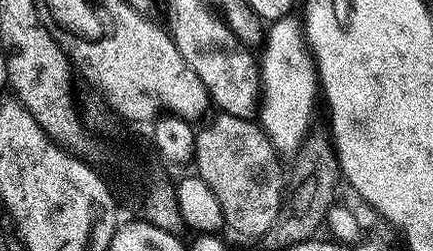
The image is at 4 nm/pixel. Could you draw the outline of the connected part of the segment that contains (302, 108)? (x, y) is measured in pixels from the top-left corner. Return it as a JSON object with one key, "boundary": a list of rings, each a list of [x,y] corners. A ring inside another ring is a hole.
{"boundary":[[[293,18],[275,19],[269,24],[261,44],[262,59],[260,55],[260,106],[256,111],[256,119],[263,131],[274,144],[275,151],[285,153],[294,151],[307,142],[311,134],[310,118],[314,115],[314,95],[316,99],[316,75],[312,70],[311,60],[304,50],[304,35],[293,23]]]}

